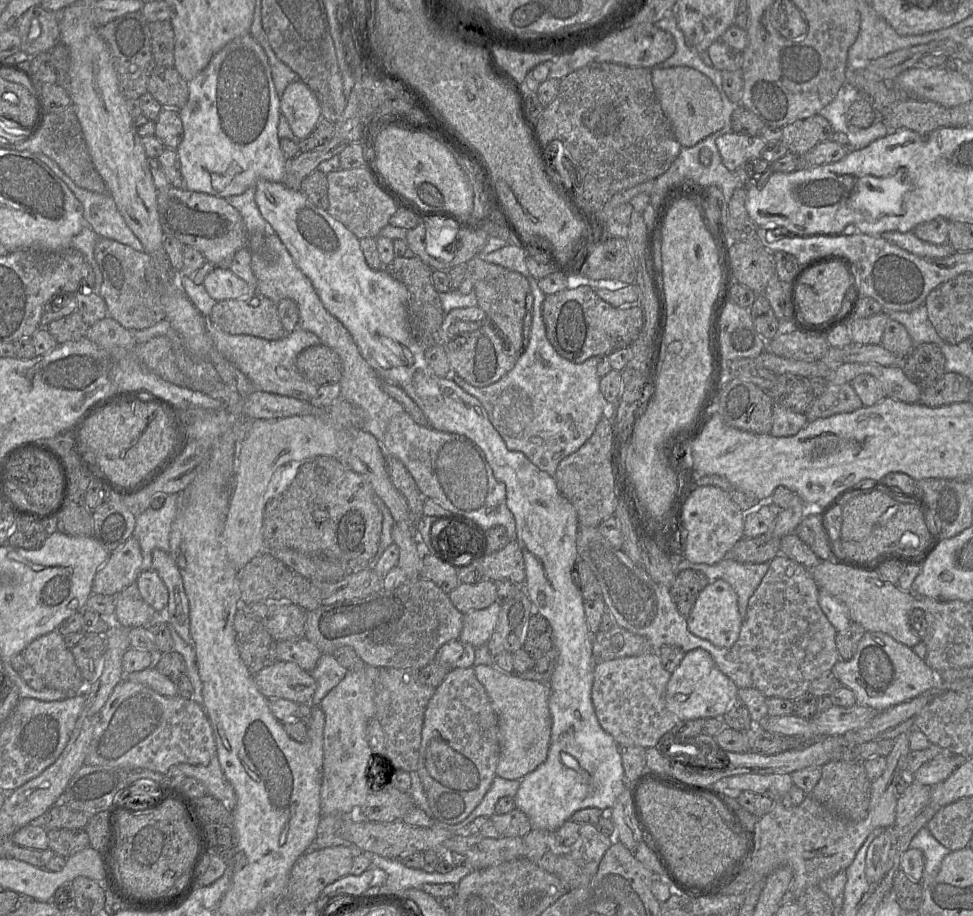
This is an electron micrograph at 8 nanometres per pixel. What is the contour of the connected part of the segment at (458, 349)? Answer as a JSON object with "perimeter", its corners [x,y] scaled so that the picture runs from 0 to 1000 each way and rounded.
{"perimeter":[[[492,334],[468,336],[458,342],[452,359],[452,374],[467,407],[488,422],[499,422],[514,415],[528,402],[534,389]]]}

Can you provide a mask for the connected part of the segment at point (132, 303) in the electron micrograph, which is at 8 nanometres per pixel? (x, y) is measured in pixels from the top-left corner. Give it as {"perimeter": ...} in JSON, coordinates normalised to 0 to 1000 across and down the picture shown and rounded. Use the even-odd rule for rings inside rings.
{"perimeter":[[[102,260],[97,271],[97,279],[106,302],[101,321],[109,332],[110,346],[119,349],[129,359],[139,360],[156,357],[170,348],[162,320],[162,305],[153,277],[139,274],[114,261]]]}

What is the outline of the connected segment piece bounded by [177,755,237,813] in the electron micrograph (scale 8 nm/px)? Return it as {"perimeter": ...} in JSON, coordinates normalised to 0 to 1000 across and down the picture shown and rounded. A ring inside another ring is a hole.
{"perimeter":[[[223,824],[218,826],[214,835],[184,833],[182,837],[191,848],[206,853],[213,867],[225,873],[238,888],[244,877],[243,867],[229,845]]]}

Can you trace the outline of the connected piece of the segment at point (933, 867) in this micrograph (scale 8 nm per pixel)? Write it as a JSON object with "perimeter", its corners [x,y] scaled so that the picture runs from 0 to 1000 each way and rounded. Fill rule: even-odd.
{"perimeter":[[[949,903],[934,918],[933,926],[943,927],[950,934],[950,953],[947,967],[953,967],[964,955],[969,938],[976,932],[976,928],[965,920],[955,908],[953,903]]]}

